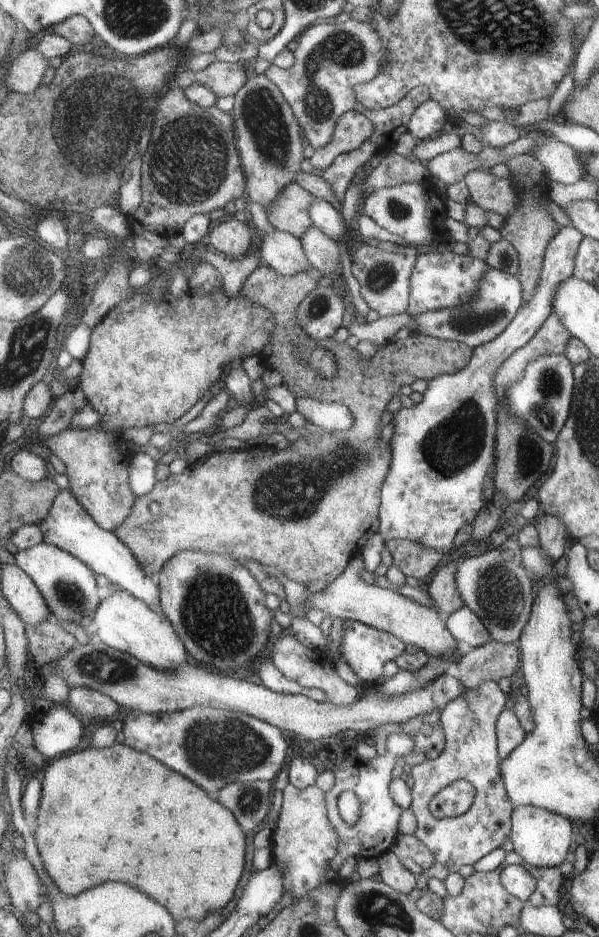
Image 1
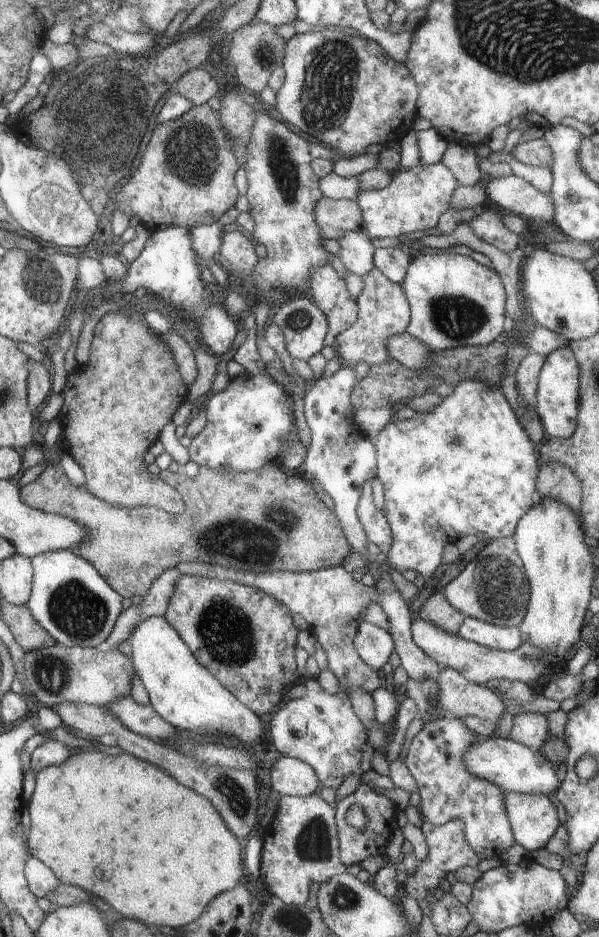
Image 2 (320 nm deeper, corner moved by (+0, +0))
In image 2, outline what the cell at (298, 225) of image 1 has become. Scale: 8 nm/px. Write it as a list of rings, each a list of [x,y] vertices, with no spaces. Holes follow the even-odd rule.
[[[323,197],[314,208],[314,216],[322,236],[338,241],[346,232],[362,230],[364,214],[360,206],[352,199],[332,199]]]

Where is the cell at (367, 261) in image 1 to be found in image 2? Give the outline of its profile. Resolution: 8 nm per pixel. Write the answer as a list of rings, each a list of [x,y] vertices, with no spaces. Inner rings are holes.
[[[376,266],[362,276],[364,289],[356,298],[358,319],[335,340],[335,350],[343,365],[355,368],[358,362],[369,365],[385,364],[389,360],[388,341],[394,334],[408,331],[412,319],[412,306],[404,286],[390,281]]]

